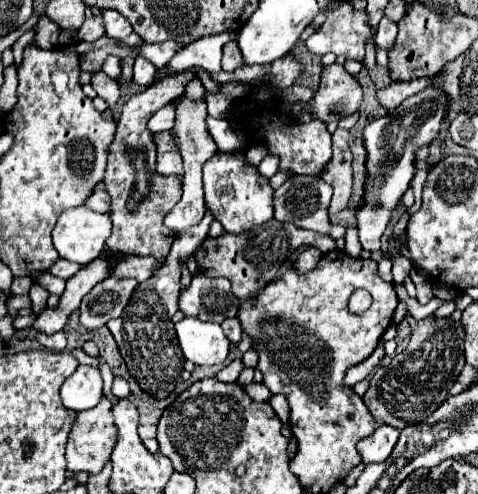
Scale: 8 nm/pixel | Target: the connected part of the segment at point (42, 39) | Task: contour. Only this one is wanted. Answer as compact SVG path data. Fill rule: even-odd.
M46 16L40 18L40 22L36 24L36 38L34 42L40 46L40 48L52 48L58 44L58 38L60 38L60 28L58 24L54 24L52 20L48 20Z

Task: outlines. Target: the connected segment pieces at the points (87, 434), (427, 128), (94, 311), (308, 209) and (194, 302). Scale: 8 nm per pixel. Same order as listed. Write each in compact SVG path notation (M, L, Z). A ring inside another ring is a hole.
M102 396L98 406L78 414L76 424L74 424L68 444L66 444L66 462L68 462L70 472L76 472L76 470L86 470L90 474L100 472L102 466L106 464L106 460L110 458L110 452L112 452L114 440L116 440L116 428L112 426L110 408L112 408L110 400L106 396Z
M436 88L422 90L406 98L394 112L382 118L374 118L366 124L362 138L366 148L366 182L362 204L356 208L356 222L360 232L360 242L364 250L382 254L380 238L390 222L394 208L398 206L402 194L410 188L416 166L416 150L428 146L440 130L440 120L446 116L446 94Z
M106 278L100 284L96 284L82 298L80 324L88 330L96 330L100 326L106 326L108 320L118 318L126 308L136 284L136 280L118 278Z
M292 176L290 180L286 180L274 194L274 218L280 222L292 222L300 228L308 228L308 230L316 230L316 232L330 232L336 240L344 238L346 228L330 224L328 216L326 216L326 208L330 204L332 198L332 188L316 176Z
M196 274L192 278L192 284L180 294L180 310L186 316L194 316L200 318L202 322L216 322L222 324L226 318L232 318L238 314L238 298L232 294L230 290L230 280L226 278L210 278L210 276L202 276Z

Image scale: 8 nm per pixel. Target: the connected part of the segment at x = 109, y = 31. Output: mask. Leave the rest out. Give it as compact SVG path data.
M104 10L104 26L106 26L106 36L116 38L116 40L124 40L132 34L132 26L128 24L128 20L116 12L116 10Z

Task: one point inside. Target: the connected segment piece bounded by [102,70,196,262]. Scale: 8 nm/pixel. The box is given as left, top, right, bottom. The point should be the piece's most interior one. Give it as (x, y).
(139, 229)

